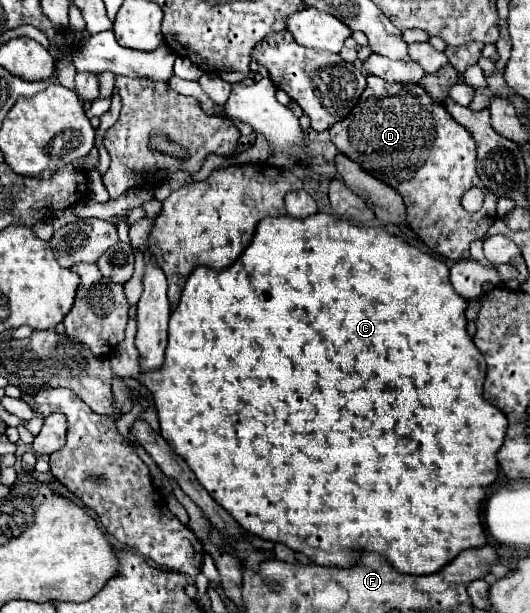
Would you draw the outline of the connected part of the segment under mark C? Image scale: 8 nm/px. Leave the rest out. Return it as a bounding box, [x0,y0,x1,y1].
[111,214,507,576]

